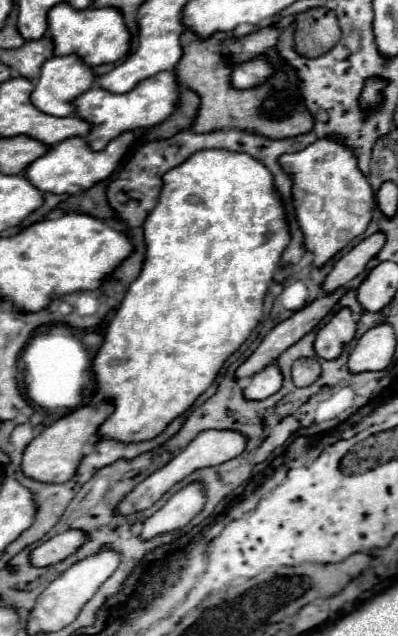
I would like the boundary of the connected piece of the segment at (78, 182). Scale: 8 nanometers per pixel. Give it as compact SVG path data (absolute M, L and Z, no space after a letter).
M126 132L124 136L116 138L116 142L110 142L102 152L94 152L84 138L68 138L56 146L52 146L44 156L34 160L26 176L28 180L42 192L54 192L54 194L82 194L90 190L94 184L106 180L112 176L116 166L122 162L122 158L128 154L130 146L140 140L140 132Z

